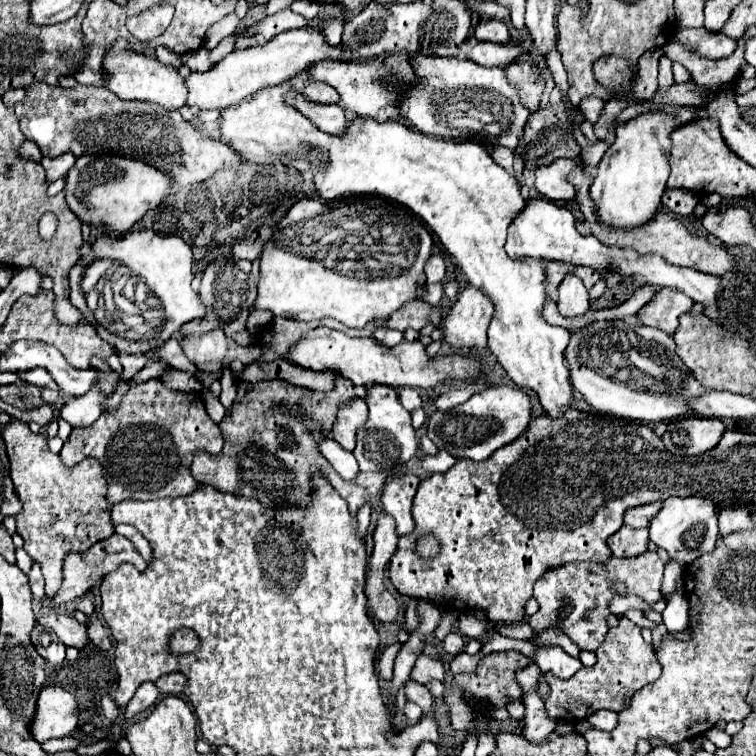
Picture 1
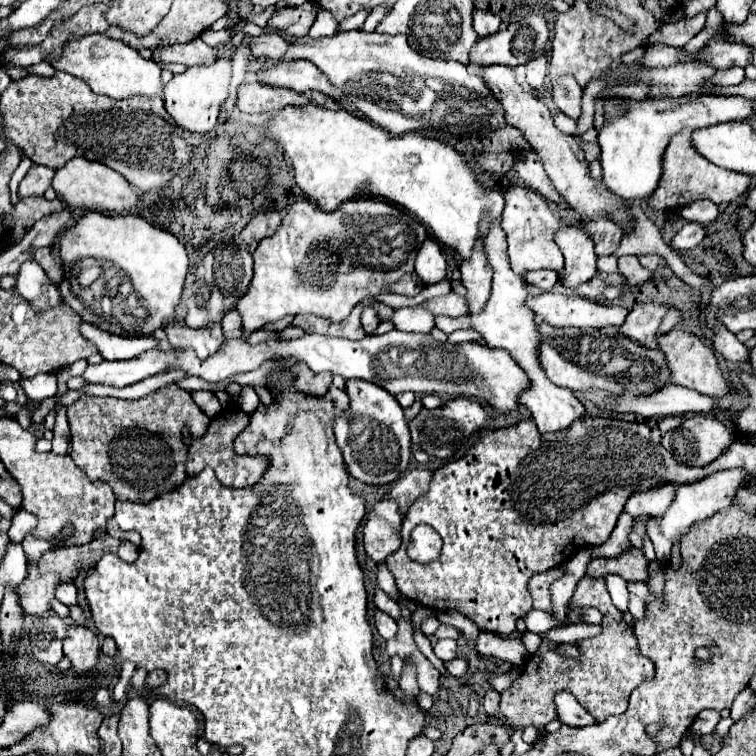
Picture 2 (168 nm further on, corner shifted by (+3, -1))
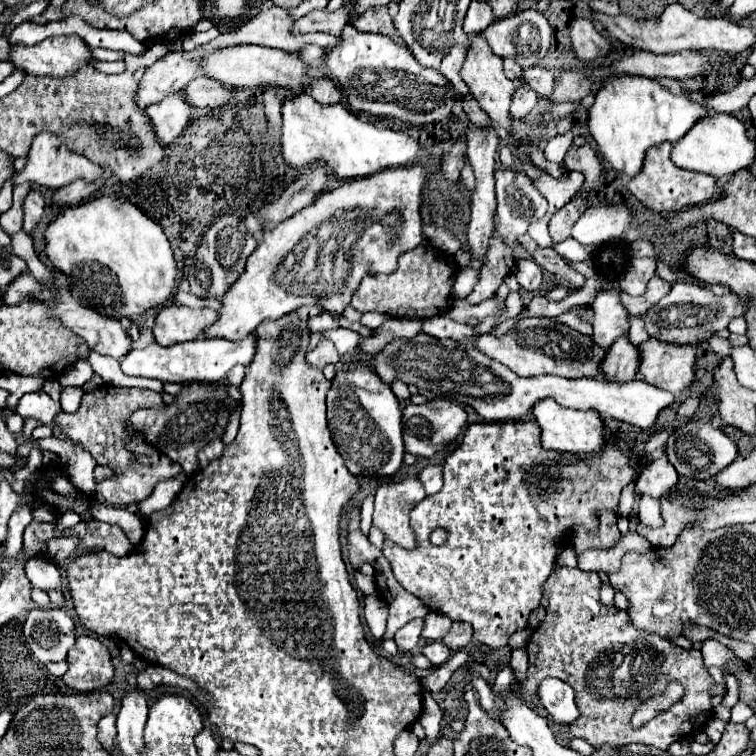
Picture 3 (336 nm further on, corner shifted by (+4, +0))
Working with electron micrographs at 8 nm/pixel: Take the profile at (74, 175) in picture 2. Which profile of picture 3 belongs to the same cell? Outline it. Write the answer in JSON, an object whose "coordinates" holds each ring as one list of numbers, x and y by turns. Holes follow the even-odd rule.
{"coordinates":[[41,131,39,135,33,137,33,143,31,143,31,149,27,153,27,163,25,163,23,171,15,173,11,177,11,183,13,183,13,187,23,185,23,183,31,183,31,185,41,185,41,187,49,187,49,189,59,189,59,187,65,187,65,185,73,183,77,177,83,177,85,181,93,181,99,175,101,175,101,167,93,165,83,155,77,155,77,153,69,151,61,143,61,139,57,139,53,133]]}

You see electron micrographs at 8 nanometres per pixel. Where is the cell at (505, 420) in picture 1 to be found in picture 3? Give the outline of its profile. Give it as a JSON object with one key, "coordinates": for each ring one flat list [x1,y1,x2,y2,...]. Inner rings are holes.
{"coordinates":[[433,399,423,405,405,405,401,419,405,451,417,457,433,457,439,449,443,449,445,443,453,441,459,435,465,423,467,423,465,409,449,399]]}

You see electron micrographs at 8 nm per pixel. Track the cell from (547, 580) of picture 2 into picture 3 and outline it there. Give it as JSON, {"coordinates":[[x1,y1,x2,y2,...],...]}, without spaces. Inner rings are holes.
{"coordinates":[[559,565,555,567,553,575,547,579,547,583,543,587,543,593,549,597,549,607,545,609,545,621,533,631,533,635,527,643,529,669,527,669,527,681,521,685,523,699,533,703,531,705,533,709,539,709,535,693,537,693,537,685,545,677,557,677,557,679,569,683,575,691,575,703,579,707,579,717,569,725,571,733,573,733,573,737,581,737,581,739,589,741,593,747,597,747,601,743,609,743,609,745,617,745,617,747,629,745,629,743,645,743,645,745,653,745,653,747,667,751,673,741,683,739,697,729,703,731,703,725,713,715,711,687,715,681,709,675,709,671,703,669,701,653,697,649,683,649,679,645,673,645,673,643,665,641,663,637,659,637,657,633,647,633,647,631,633,627,627,611,621,611,617,607,605,607,605,605,597,603,599,587,601,587,601,579,597,573,585,573,581,569,569,569,569,567,559,567],[655,639,661,639,661,649,659,649,661,659,653,659,653,655,657,657,657,649,653,647],[671,681,679,681,685,689,685,695,683,695,681,703,677,703,677,709,671,709,671,713,659,713,647,725,633,729,629,725,629,721,631,721,633,713,637,711,637,707,645,699,661,695,663,689]]}

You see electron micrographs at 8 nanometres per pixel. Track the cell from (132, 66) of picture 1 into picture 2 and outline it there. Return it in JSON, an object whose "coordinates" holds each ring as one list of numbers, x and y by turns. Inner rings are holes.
{"coordinates":[[90,34,82,38,70,40,60,56,52,56,50,64,56,70,70,72,76,78,82,78,90,84,96,94,104,94,110,98,126,98,134,94,142,96,162,96,162,68,154,60,142,58,134,48,124,44,122,40,114,40,102,34]]}

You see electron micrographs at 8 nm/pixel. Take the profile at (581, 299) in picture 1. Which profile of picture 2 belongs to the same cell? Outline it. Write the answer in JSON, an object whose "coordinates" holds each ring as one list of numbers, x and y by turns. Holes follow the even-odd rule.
{"coordinates":[[568,226,558,232,558,244,566,260,564,278,560,280,560,284,566,290,574,290,578,284,596,274,594,242,580,226]]}

